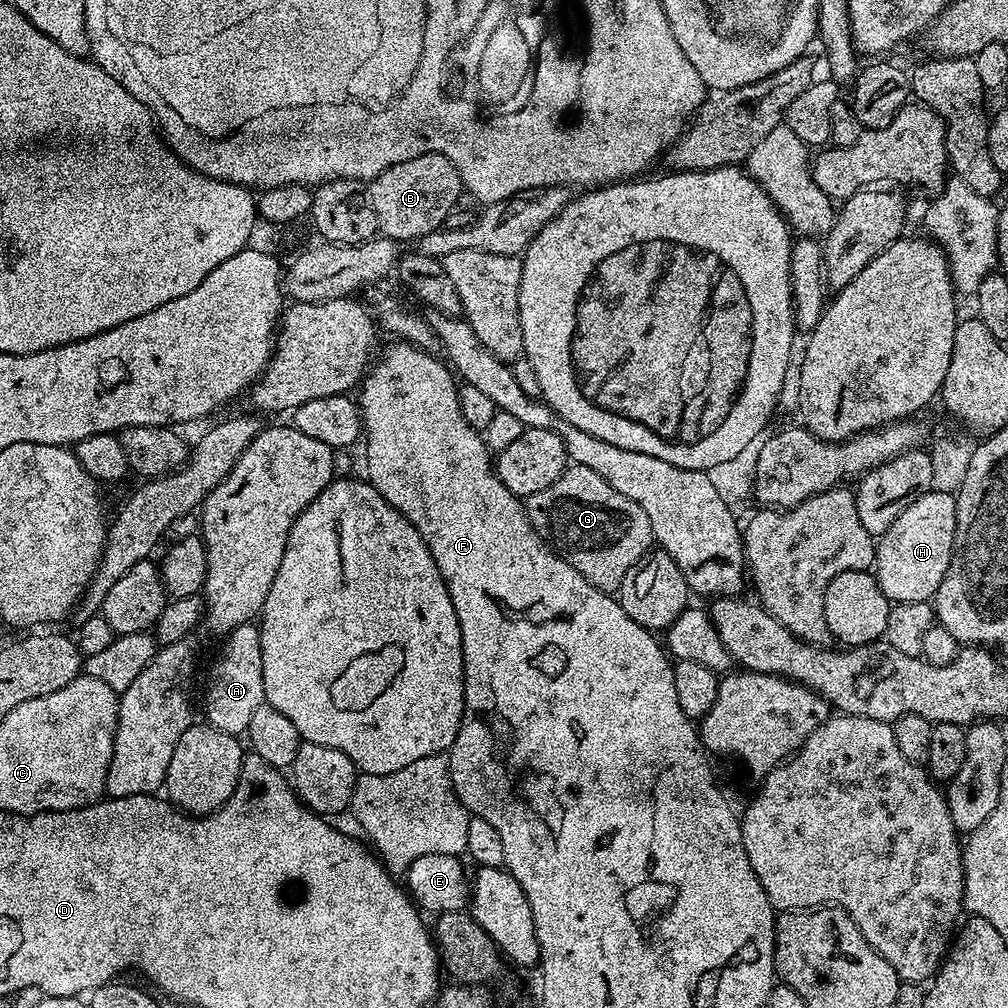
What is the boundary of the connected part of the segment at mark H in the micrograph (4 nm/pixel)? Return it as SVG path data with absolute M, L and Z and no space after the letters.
M933 490L910 502L910 506L894 518L894 526L879 537L876 546L874 575L888 601L897 604L931 601L938 586L942 586L942 578L946 578L955 537L956 497L951 491Z

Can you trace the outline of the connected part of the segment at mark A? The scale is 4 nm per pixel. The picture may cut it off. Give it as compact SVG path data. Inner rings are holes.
M255 623L236 627L227 636L210 672L208 689L204 692L204 712L207 723L237 738L243 737L250 726L250 717L264 699L262 677L261 636Z

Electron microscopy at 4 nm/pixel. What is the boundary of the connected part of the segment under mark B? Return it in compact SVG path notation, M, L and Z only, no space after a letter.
M427 152L406 162L392 164L366 186L366 202L374 210L381 235L397 242L419 240L443 224L464 187L454 164L441 152Z

